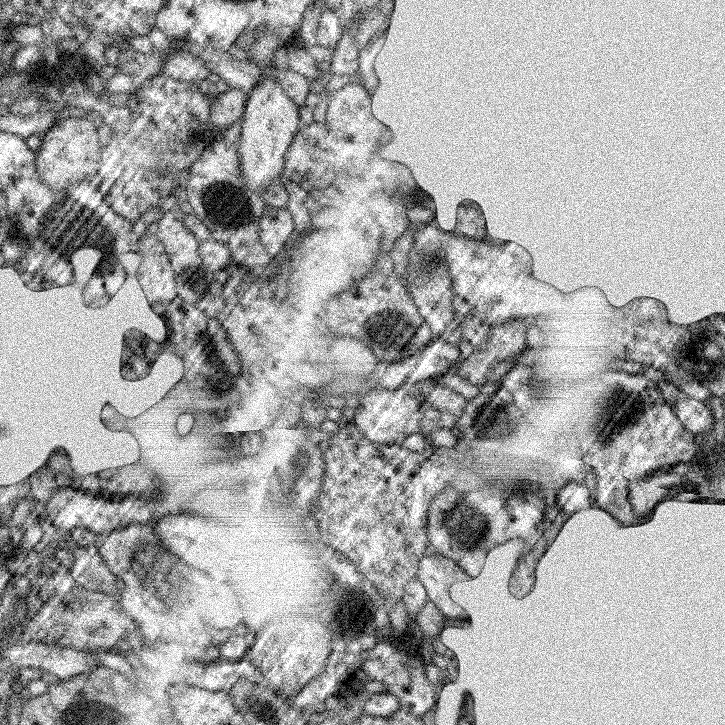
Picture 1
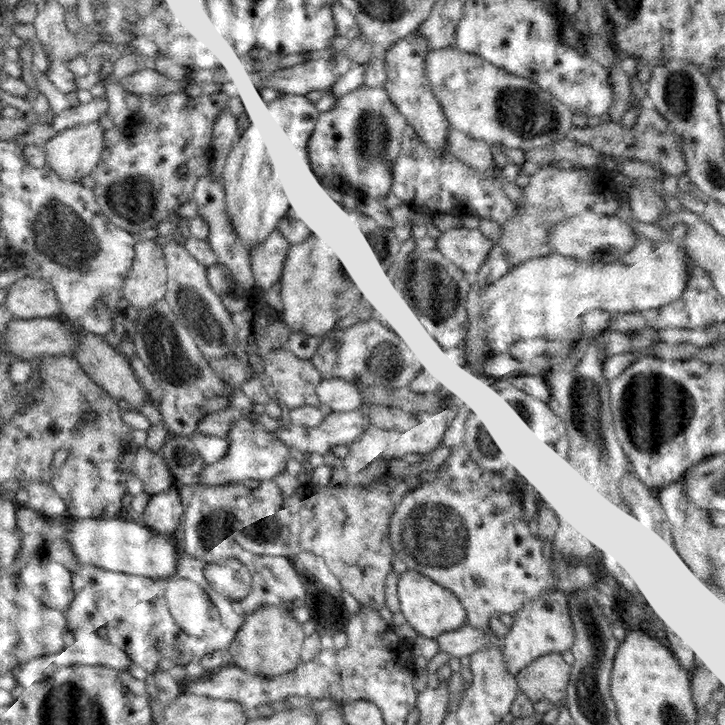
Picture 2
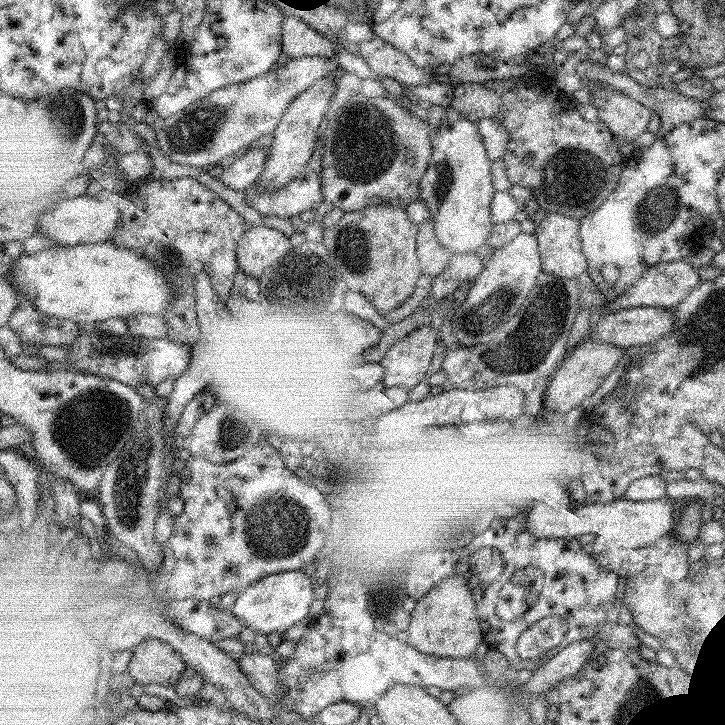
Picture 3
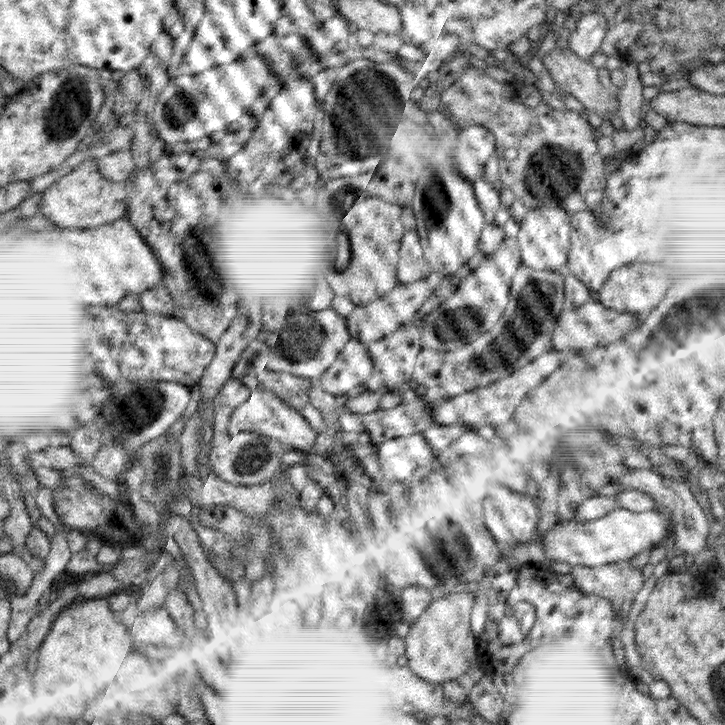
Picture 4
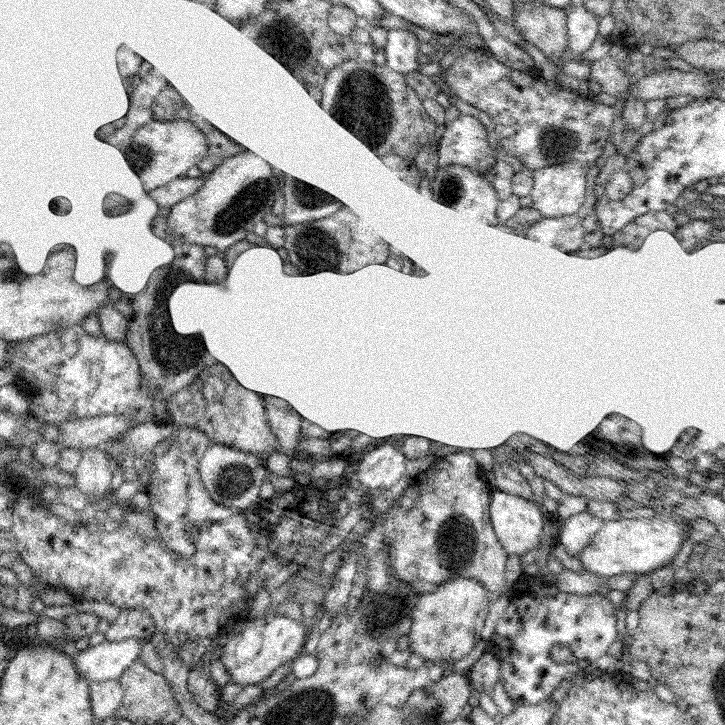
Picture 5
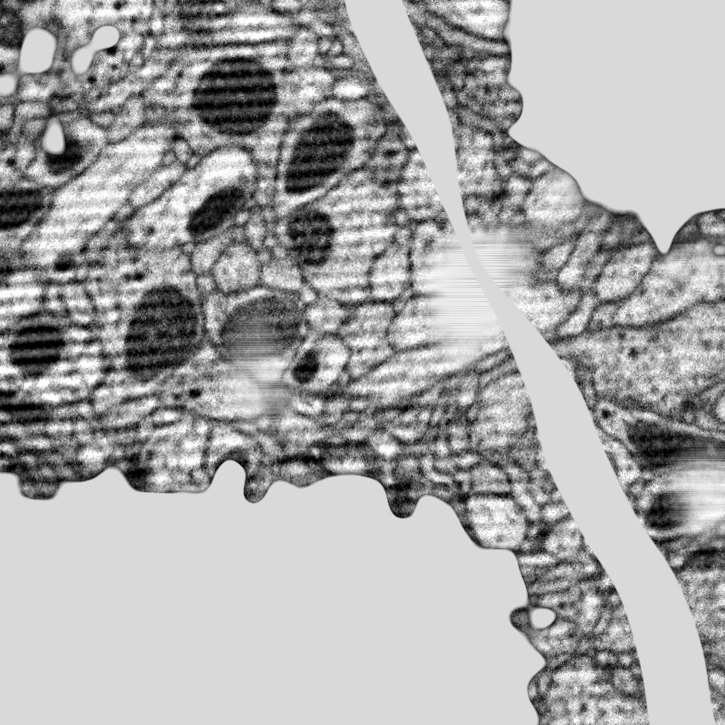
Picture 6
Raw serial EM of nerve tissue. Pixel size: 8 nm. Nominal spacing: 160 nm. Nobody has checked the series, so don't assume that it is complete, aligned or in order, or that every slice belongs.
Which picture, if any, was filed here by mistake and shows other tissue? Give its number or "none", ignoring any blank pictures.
none

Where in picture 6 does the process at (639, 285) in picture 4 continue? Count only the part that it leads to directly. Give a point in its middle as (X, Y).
(621, 277)

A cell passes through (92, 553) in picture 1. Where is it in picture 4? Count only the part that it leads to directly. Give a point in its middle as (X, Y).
(610, 582)

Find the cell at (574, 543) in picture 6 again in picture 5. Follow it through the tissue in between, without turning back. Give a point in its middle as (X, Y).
(575, 533)

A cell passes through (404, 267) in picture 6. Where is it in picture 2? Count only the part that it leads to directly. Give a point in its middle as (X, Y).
(267, 258)

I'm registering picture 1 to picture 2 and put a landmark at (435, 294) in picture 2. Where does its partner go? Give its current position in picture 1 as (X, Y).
(432, 270)

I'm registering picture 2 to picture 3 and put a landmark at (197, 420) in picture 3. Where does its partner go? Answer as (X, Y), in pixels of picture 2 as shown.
(539, 408)

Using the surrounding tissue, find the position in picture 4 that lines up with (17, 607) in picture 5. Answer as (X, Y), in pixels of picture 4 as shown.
(49, 562)

